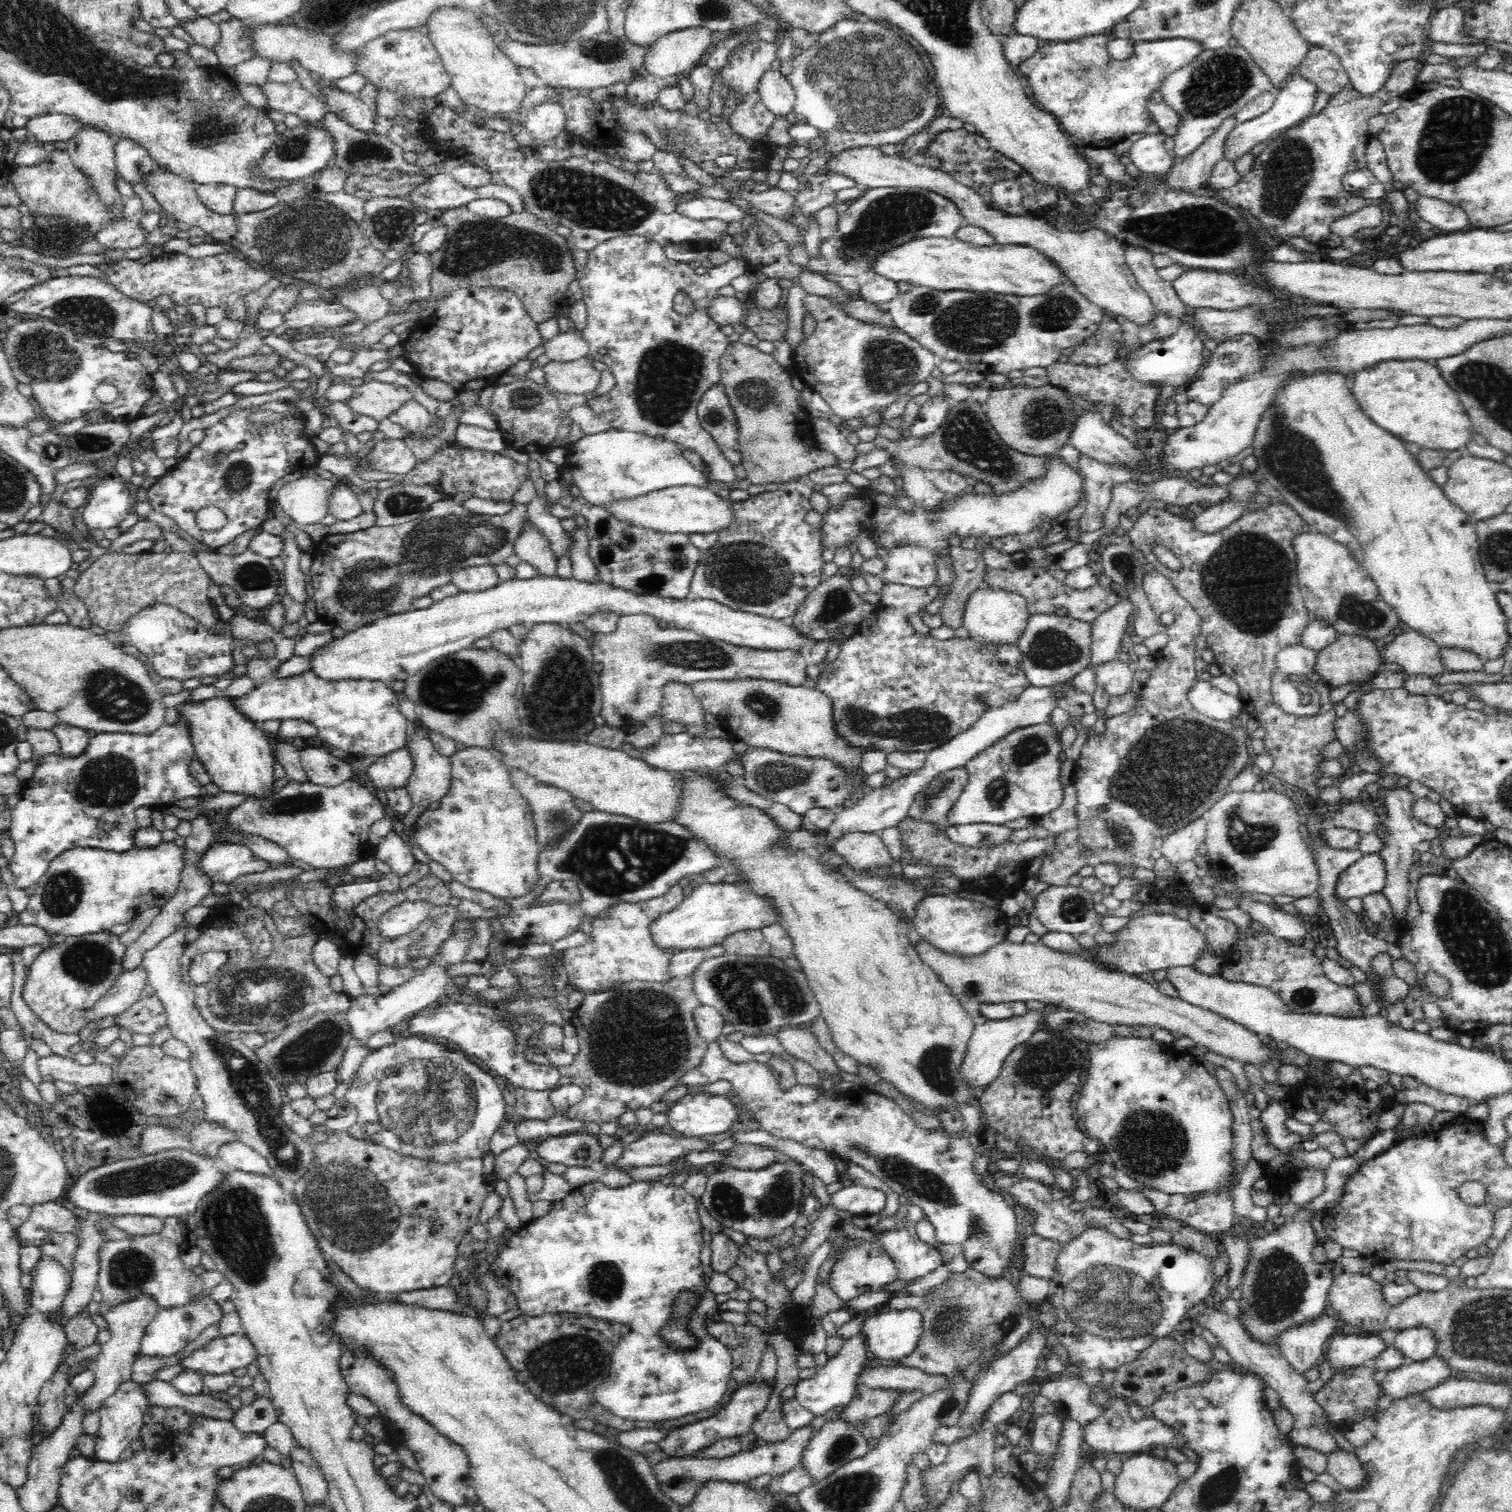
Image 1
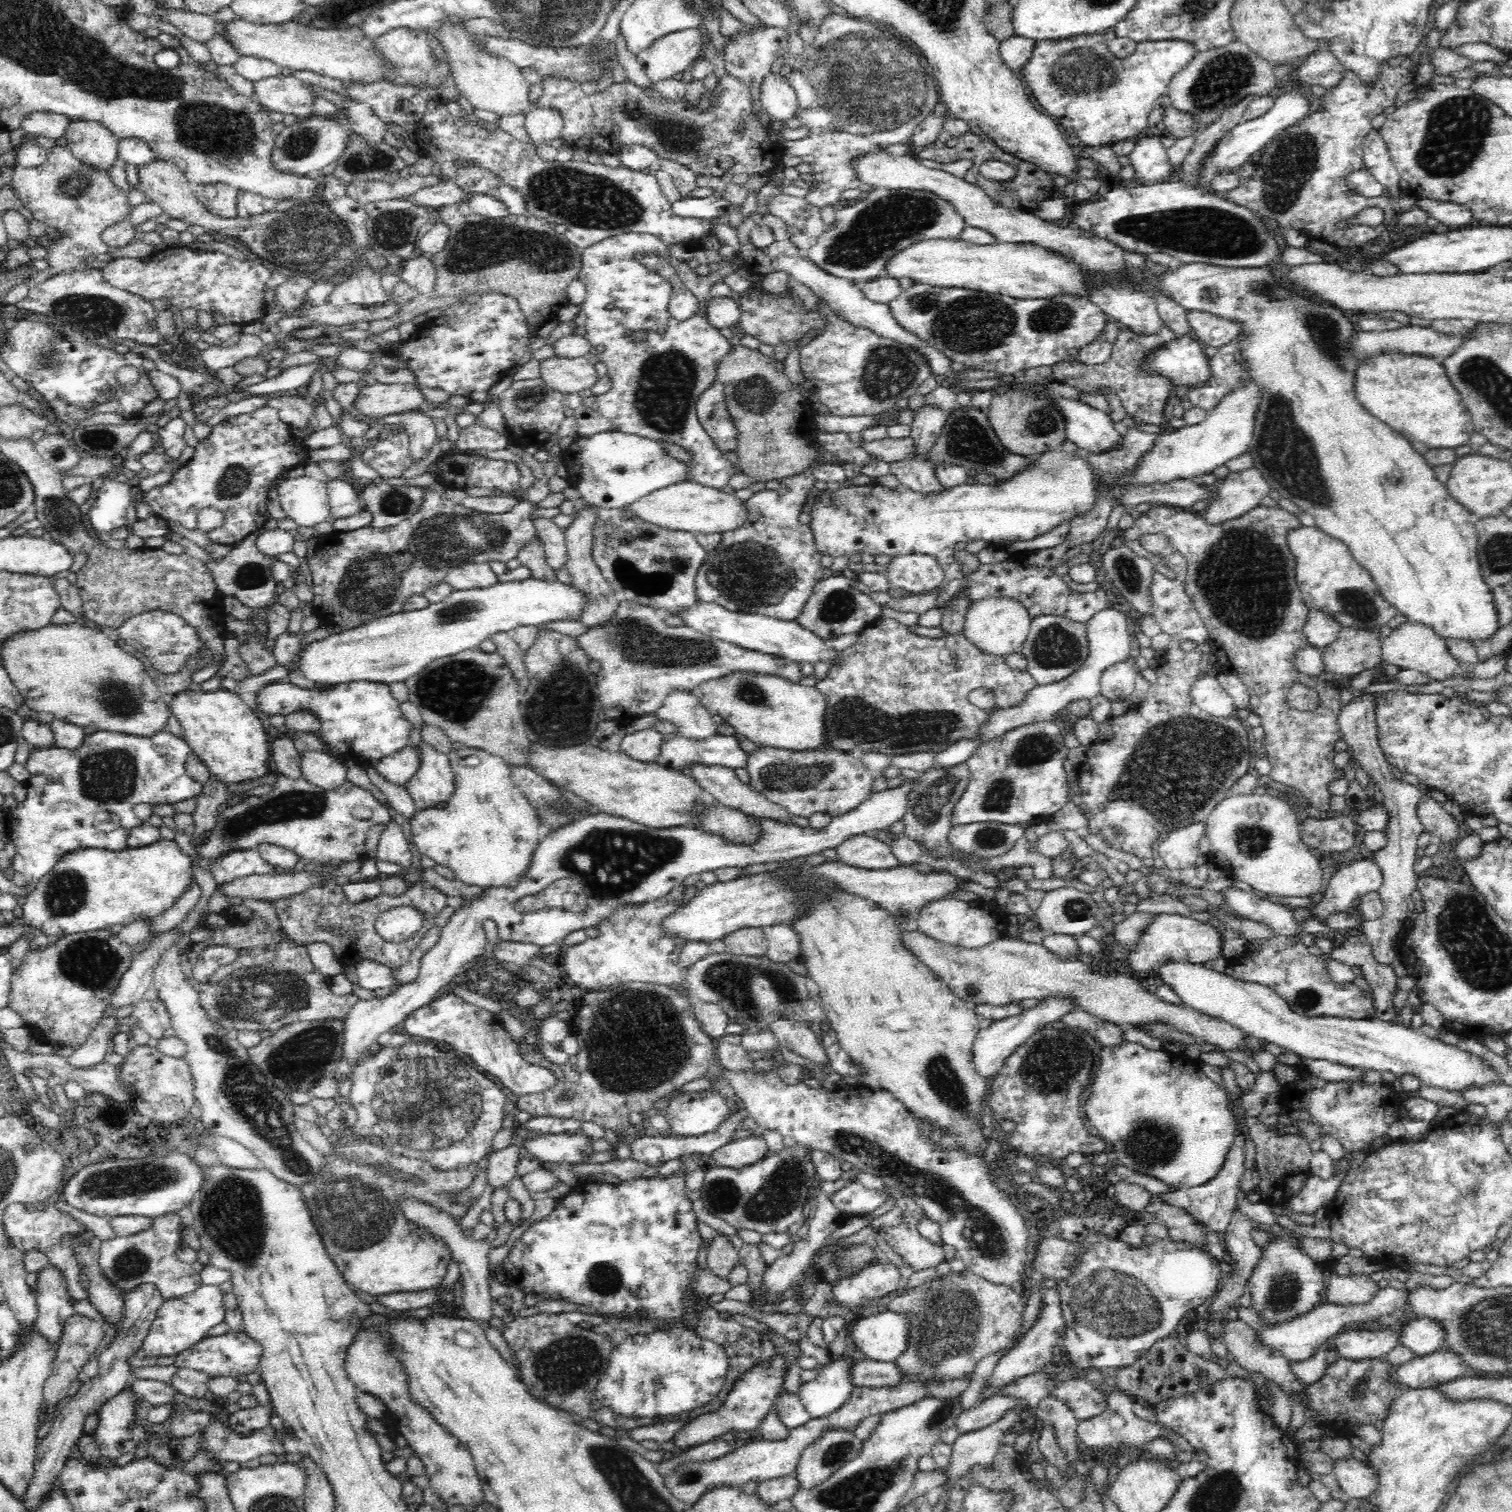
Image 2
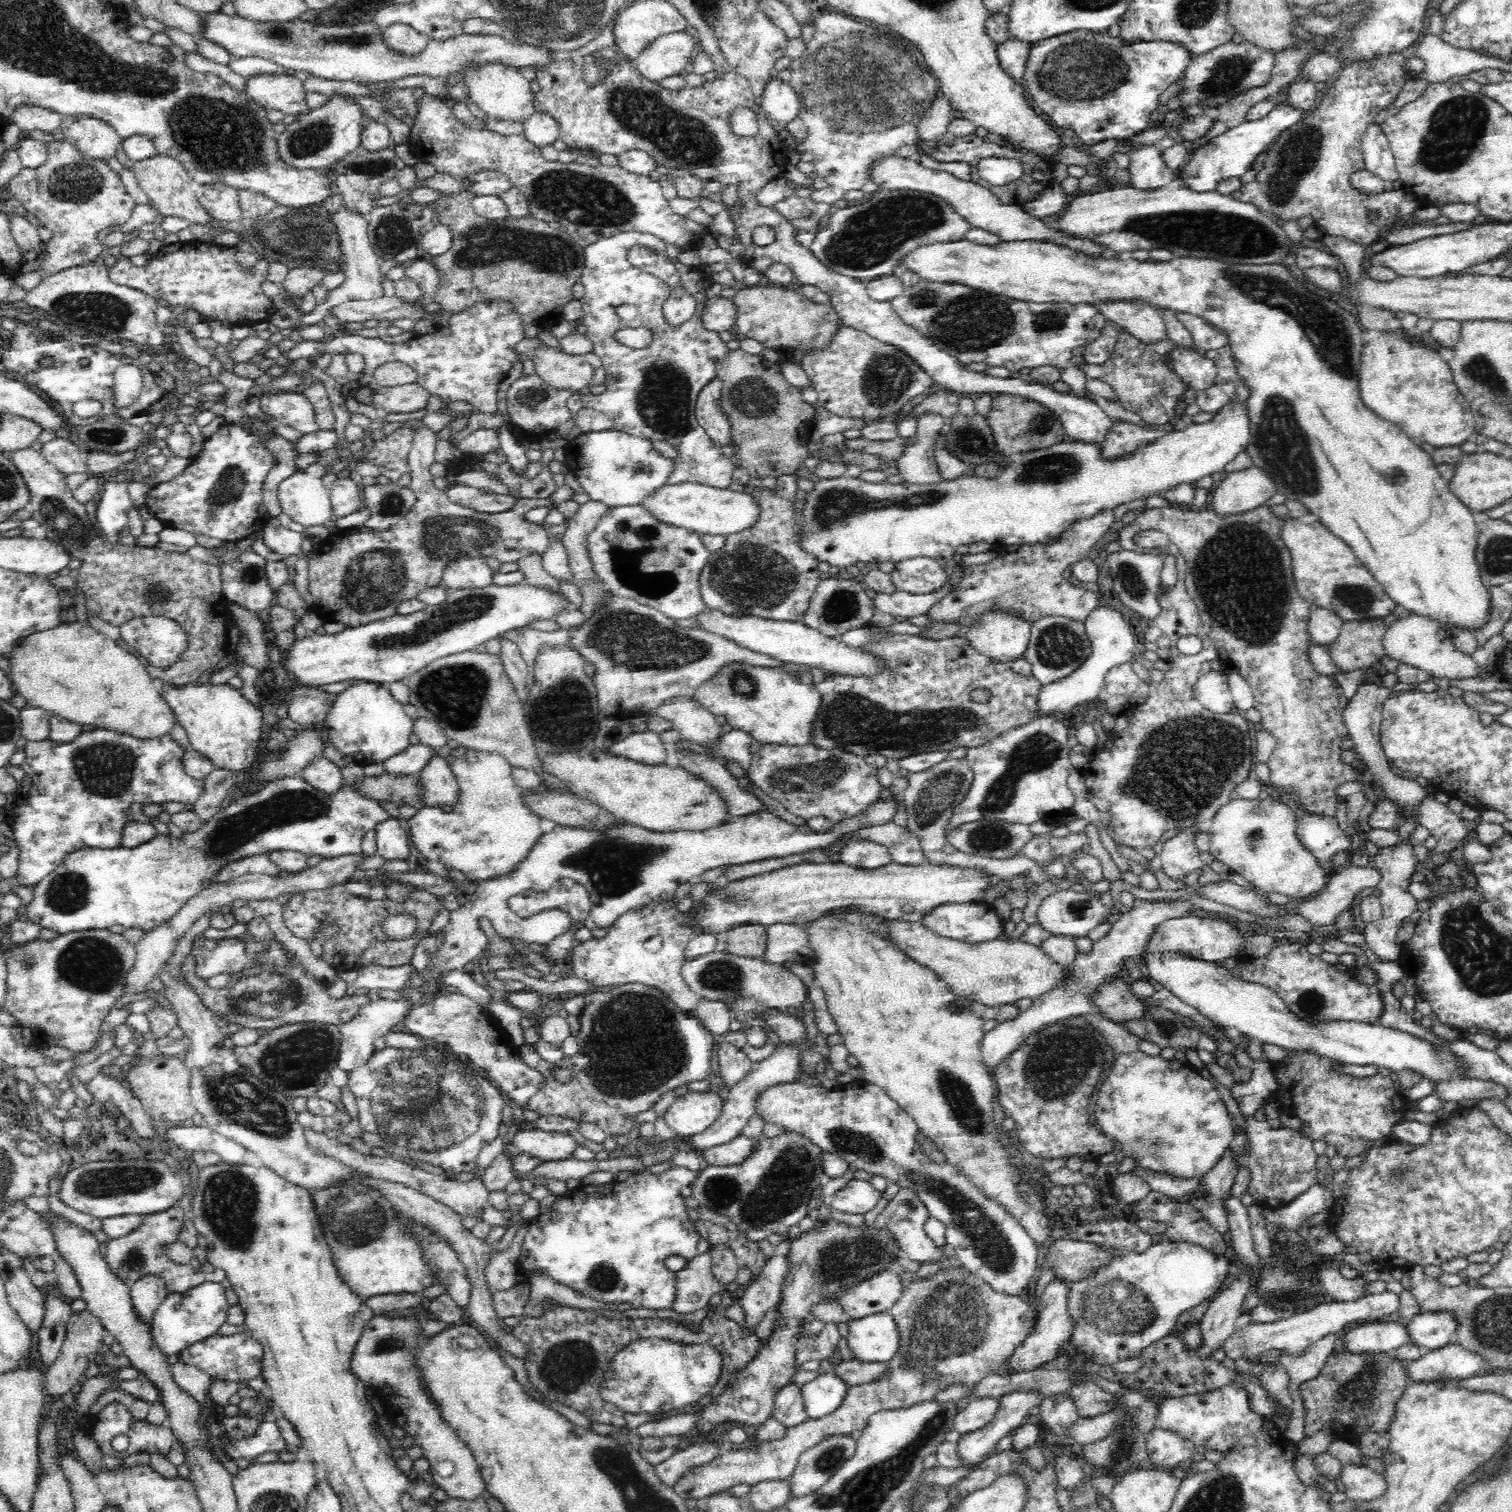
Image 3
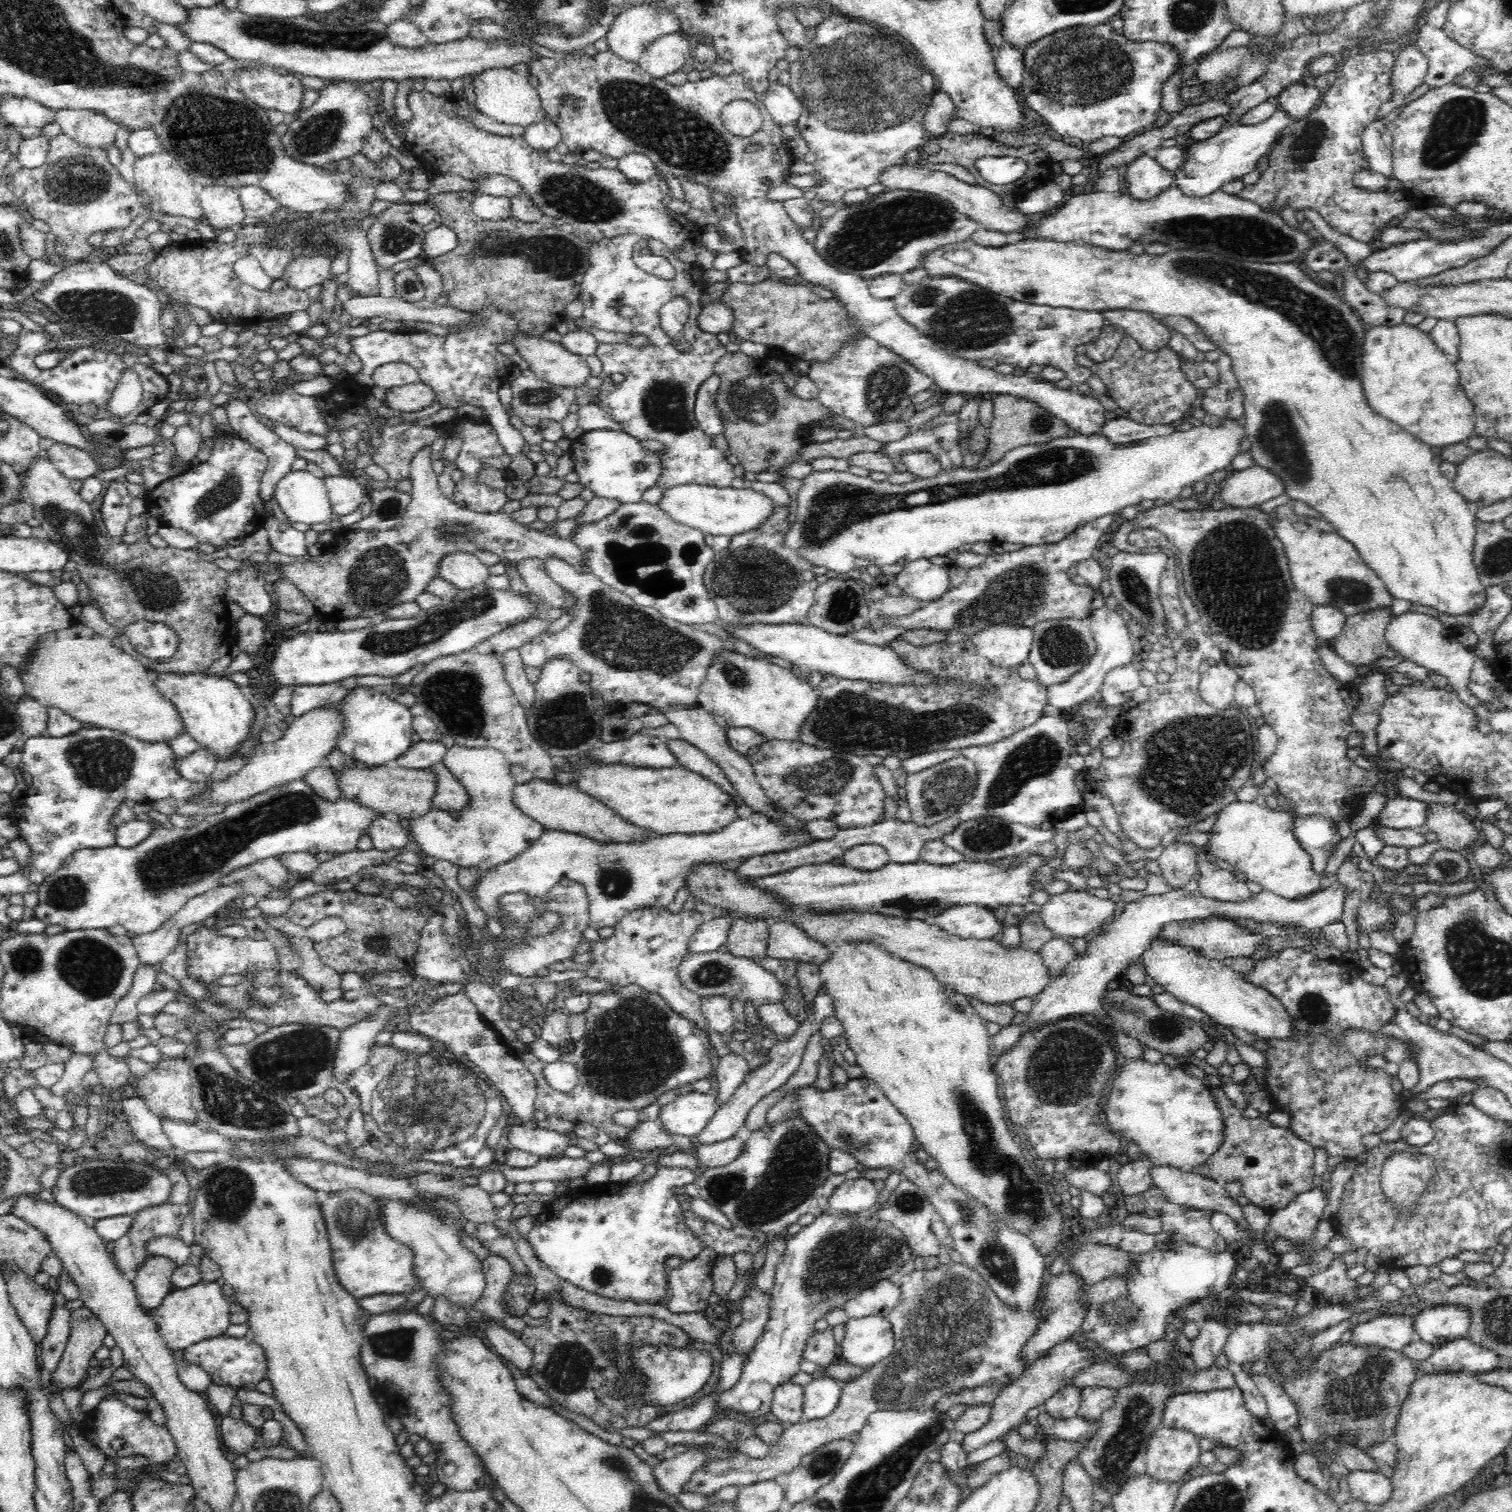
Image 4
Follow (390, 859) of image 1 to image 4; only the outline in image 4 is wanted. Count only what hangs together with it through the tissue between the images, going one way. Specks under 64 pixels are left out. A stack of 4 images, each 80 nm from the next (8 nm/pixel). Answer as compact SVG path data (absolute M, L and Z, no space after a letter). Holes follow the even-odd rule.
M383 816L374 820L368 828L375 849L385 851L406 851L408 838L406 830L402 828L399 820L390 816Z

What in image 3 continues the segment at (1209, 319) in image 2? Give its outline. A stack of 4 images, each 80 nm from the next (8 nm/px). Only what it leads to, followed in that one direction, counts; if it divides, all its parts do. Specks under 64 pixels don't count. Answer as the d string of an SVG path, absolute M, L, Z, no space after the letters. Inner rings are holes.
M1182 312L1179 314L1182 325L1192 333L1192 338L1199 351L1218 350L1228 345L1230 333L1228 329L1222 329L1207 318Z

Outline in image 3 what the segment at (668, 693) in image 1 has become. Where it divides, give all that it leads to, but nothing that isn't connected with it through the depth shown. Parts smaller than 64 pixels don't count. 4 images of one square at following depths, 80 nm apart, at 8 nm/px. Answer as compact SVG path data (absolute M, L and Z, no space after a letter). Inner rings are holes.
M673 696L656 708L653 715L668 720L673 731L677 730L680 738L688 742L710 748L722 736L722 728L715 716L704 709L695 696Z

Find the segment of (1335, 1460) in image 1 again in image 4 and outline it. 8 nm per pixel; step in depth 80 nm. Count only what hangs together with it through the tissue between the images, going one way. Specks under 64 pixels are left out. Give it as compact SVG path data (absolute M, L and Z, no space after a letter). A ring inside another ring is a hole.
M1350 1470L1342 1476L1350 1490L1350 1499L1377 1505L1388 1500L1392 1492L1392 1483L1389 1478L1383 1476L1380 1471Z

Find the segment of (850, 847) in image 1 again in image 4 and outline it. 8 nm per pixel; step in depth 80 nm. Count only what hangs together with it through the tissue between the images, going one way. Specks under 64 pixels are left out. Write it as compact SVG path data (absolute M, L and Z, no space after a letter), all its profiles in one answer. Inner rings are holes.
M856 844L848 848L841 858L844 865L864 871L882 868L891 862L888 852L878 844Z

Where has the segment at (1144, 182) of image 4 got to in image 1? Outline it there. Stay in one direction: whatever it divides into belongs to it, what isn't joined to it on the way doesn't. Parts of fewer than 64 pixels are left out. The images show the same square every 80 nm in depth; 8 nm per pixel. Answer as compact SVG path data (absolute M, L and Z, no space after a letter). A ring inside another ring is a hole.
M1162 132L1144 134L1130 146L1128 156L1142 172L1166 174L1174 163L1171 152L1164 147L1166 137Z

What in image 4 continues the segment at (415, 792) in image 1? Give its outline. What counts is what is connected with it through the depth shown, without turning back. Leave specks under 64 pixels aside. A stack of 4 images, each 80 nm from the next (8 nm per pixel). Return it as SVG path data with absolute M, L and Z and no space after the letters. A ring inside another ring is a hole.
M443 760L436 761L436 764L432 764L429 768L430 773L436 777L436 793L431 798L431 806L434 811L457 811L467 805L468 795L465 794L464 787L450 773Z

